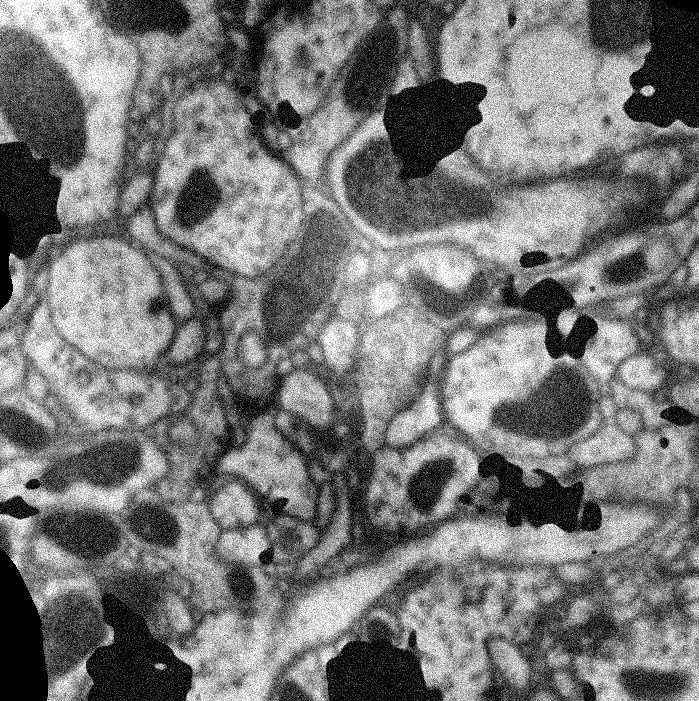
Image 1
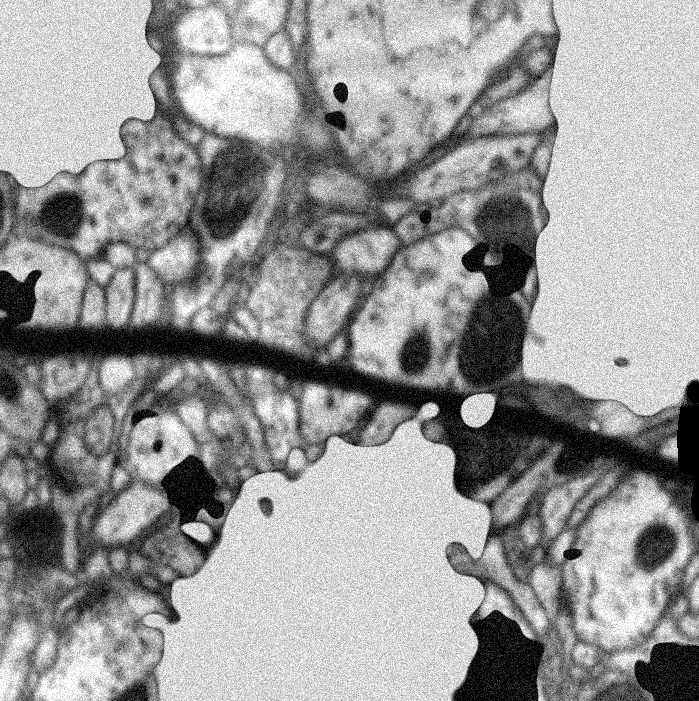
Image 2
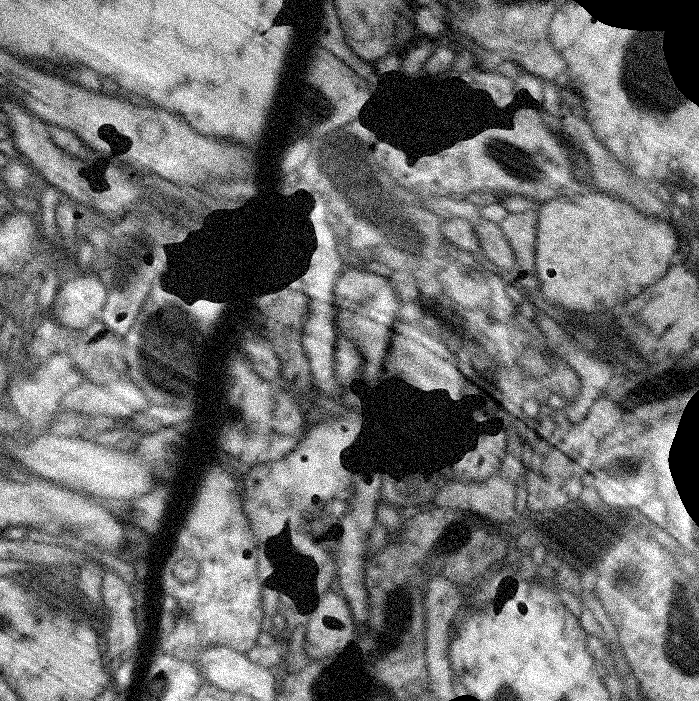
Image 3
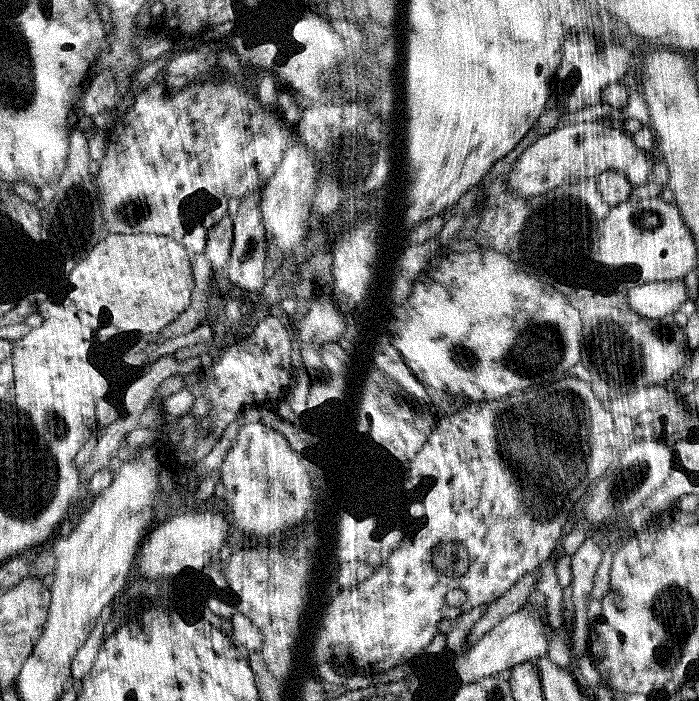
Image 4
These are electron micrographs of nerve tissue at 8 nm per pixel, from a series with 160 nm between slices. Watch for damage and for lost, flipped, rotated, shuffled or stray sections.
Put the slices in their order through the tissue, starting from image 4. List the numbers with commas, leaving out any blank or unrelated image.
4, 2, 3, 1

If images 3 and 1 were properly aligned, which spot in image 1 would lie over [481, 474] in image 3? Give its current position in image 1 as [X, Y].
[226, 538]

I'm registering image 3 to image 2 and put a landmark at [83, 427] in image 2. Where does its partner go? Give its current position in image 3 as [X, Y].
[555, 441]

